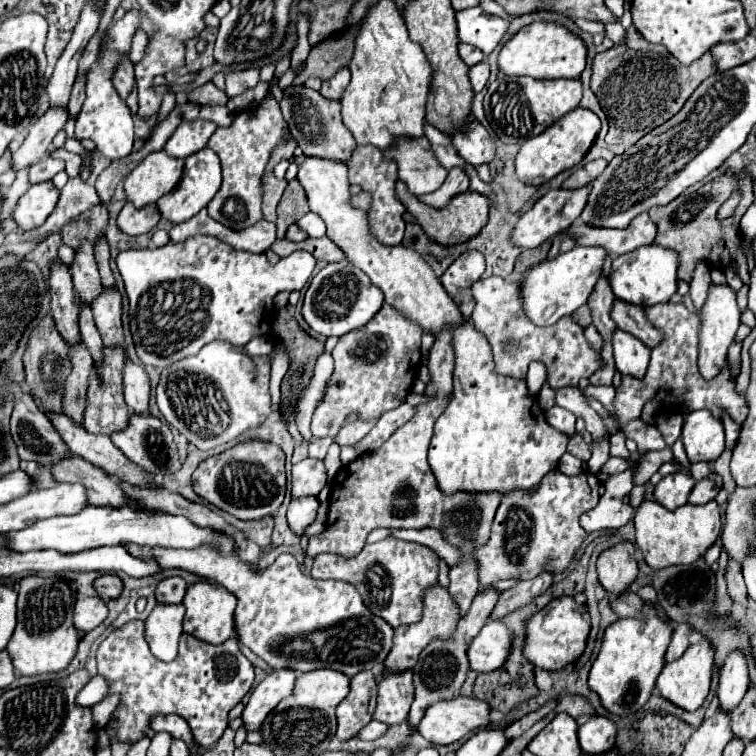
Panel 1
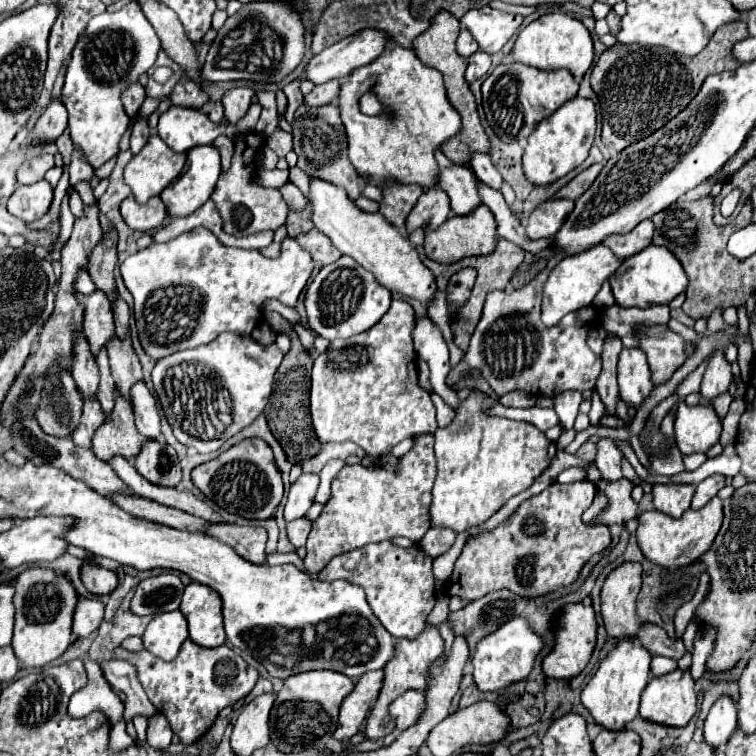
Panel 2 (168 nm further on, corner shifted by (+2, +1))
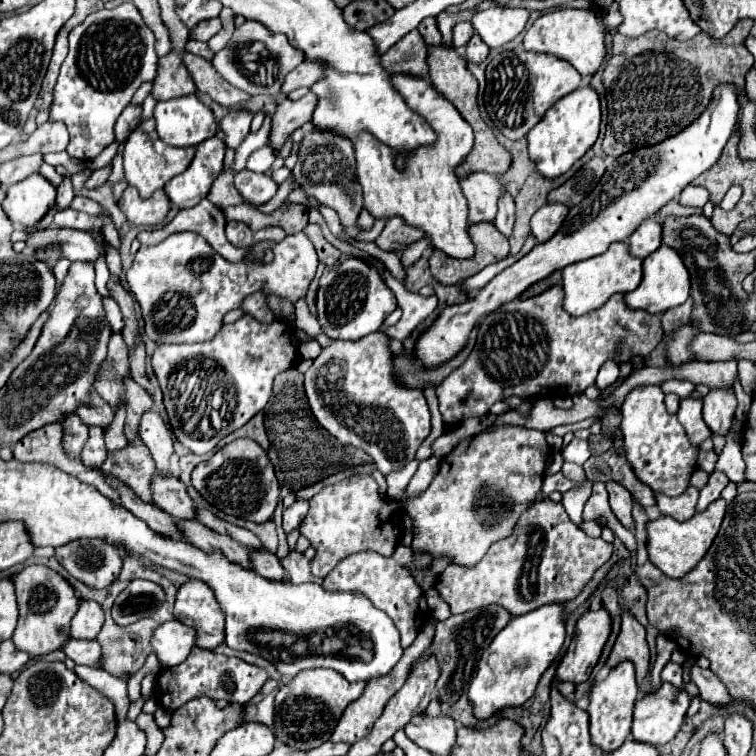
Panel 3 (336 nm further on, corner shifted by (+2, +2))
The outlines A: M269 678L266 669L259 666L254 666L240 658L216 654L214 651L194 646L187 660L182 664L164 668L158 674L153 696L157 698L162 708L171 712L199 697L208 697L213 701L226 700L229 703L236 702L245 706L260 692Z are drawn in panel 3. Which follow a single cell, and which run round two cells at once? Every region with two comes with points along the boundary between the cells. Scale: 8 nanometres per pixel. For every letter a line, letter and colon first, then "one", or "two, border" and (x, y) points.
A: one

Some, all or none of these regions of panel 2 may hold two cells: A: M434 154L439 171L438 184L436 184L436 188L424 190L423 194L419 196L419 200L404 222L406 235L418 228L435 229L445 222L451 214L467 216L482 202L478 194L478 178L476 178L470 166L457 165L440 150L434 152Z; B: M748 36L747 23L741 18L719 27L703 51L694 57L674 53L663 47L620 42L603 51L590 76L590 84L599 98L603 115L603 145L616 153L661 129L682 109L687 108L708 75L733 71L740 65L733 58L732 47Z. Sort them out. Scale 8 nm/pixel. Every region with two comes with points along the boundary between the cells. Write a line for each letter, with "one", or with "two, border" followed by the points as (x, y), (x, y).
A: two, border (436, 188), (440, 188), (447, 195), (452, 213)
B: one

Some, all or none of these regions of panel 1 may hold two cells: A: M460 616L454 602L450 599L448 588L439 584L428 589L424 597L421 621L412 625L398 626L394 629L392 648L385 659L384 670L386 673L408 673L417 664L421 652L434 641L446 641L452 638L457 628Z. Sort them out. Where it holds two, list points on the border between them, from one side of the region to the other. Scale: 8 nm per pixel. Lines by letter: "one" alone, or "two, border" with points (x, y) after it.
A: one

